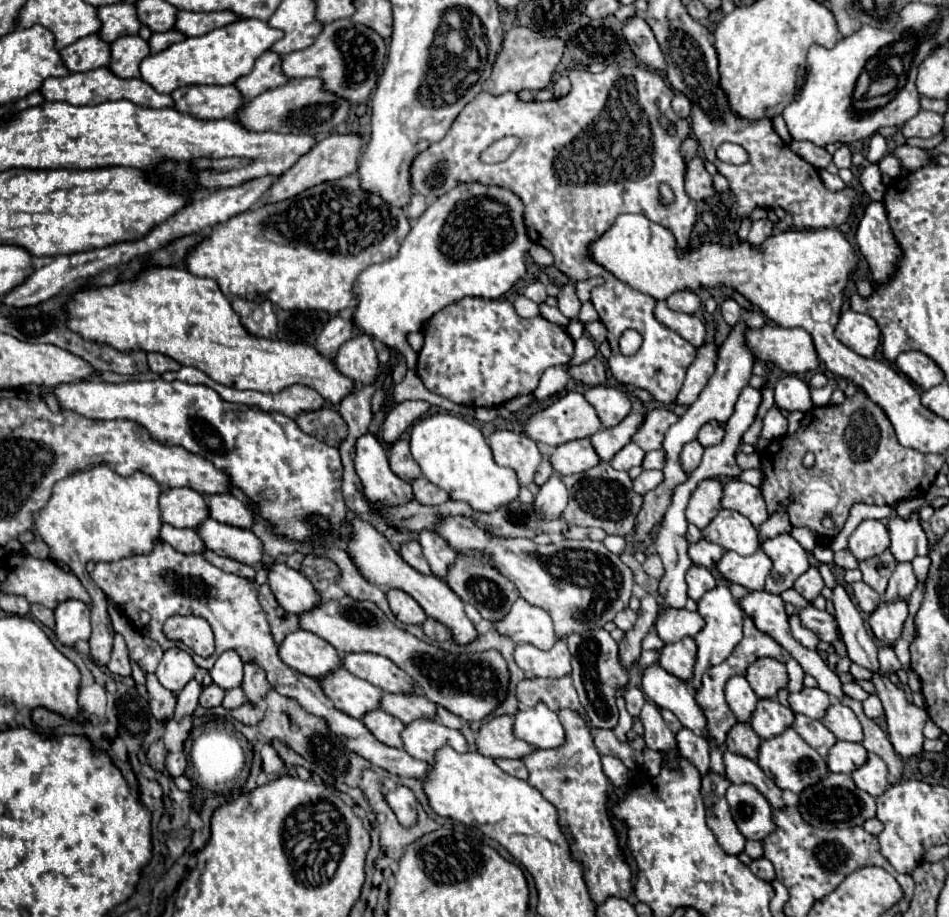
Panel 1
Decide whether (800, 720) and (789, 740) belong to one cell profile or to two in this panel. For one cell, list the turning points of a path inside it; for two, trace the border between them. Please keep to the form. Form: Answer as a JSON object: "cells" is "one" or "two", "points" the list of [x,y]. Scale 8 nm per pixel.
{"cells":"two","points":[[791,727],[811,747],[813,747],[813,749],[815,749],[815,751],[817,751],[819,755],[822,755],[825,758]]}

